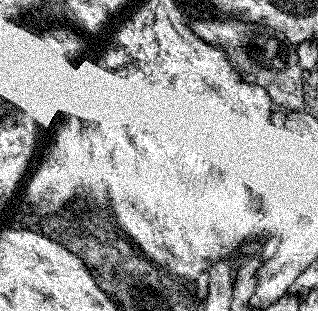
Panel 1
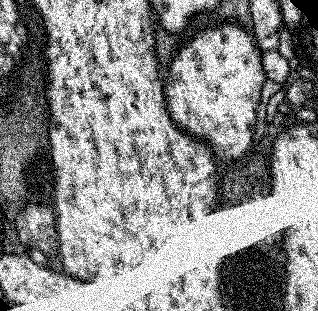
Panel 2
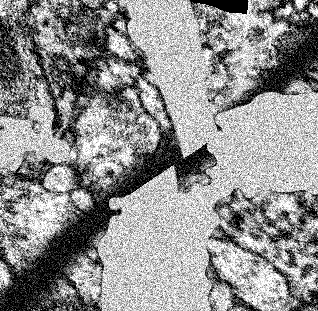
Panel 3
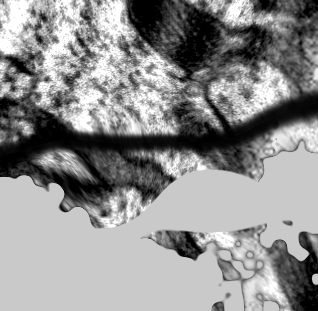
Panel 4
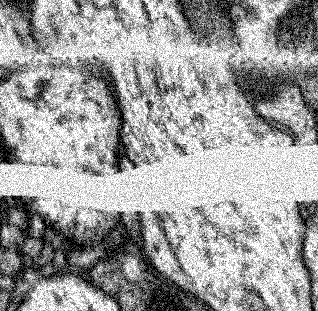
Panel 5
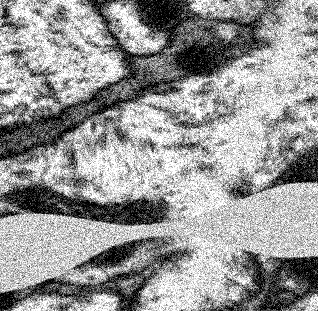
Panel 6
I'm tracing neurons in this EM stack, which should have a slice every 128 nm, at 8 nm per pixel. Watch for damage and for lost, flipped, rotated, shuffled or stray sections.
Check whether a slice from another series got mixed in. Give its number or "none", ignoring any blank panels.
3

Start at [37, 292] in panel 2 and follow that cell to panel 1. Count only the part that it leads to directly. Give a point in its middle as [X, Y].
[310, 135]

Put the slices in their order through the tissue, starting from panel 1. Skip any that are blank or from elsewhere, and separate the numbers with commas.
1, 5, 2, 6, 4

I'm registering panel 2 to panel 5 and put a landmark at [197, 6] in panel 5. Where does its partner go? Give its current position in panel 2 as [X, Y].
[23, 92]

